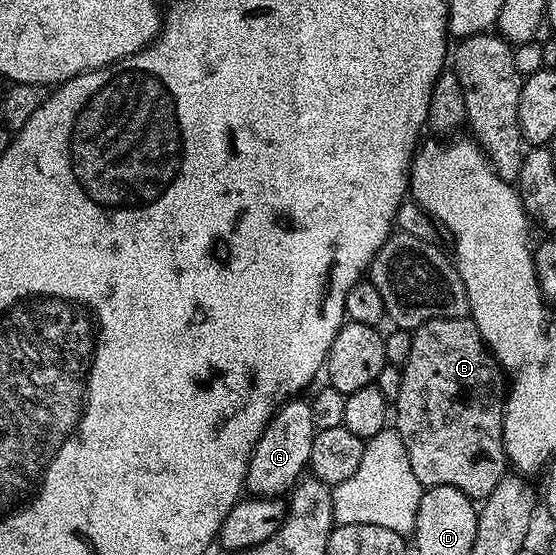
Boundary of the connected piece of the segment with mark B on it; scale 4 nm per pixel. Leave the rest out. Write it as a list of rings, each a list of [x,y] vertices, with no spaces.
[[[470,317],[436,318],[425,321],[424,324],[416,328],[412,335],[411,353],[402,367],[399,396],[395,403],[393,418],[395,428],[403,440],[403,448],[407,448],[407,460],[411,460],[411,472],[415,472],[415,476],[419,476],[422,487],[450,486],[451,488],[459,488],[459,492],[463,492],[469,498],[484,500],[488,498],[489,493],[497,487],[499,480],[507,473],[507,459],[503,448],[503,416],[505,415],[503,403],[507,393],[507,382],[503,377],[503,371],[497,365],[497,359],[490,354],[488,346],[481,338],[481,333]]]

